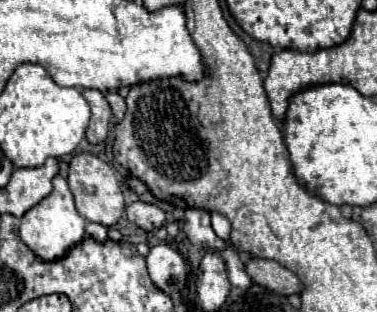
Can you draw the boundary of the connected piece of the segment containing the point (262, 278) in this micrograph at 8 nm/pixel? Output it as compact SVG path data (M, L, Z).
M251 258L249 264L245 266L245 270L253 282L257 282L277 294L291 296L291 294L301 294L301 290L303 290L303 284L297 278L297 274L289 272L285 266L277 264L275 260Z

